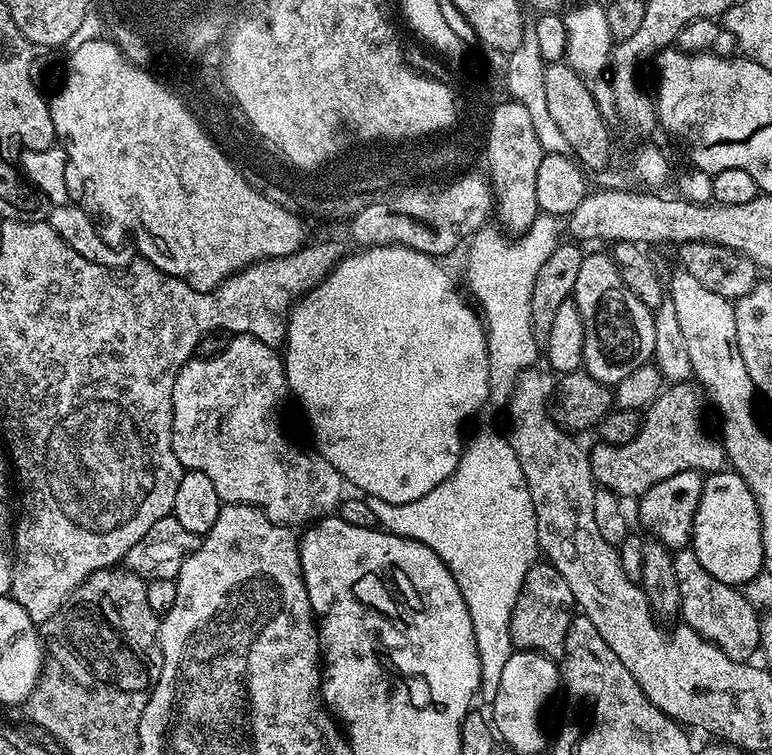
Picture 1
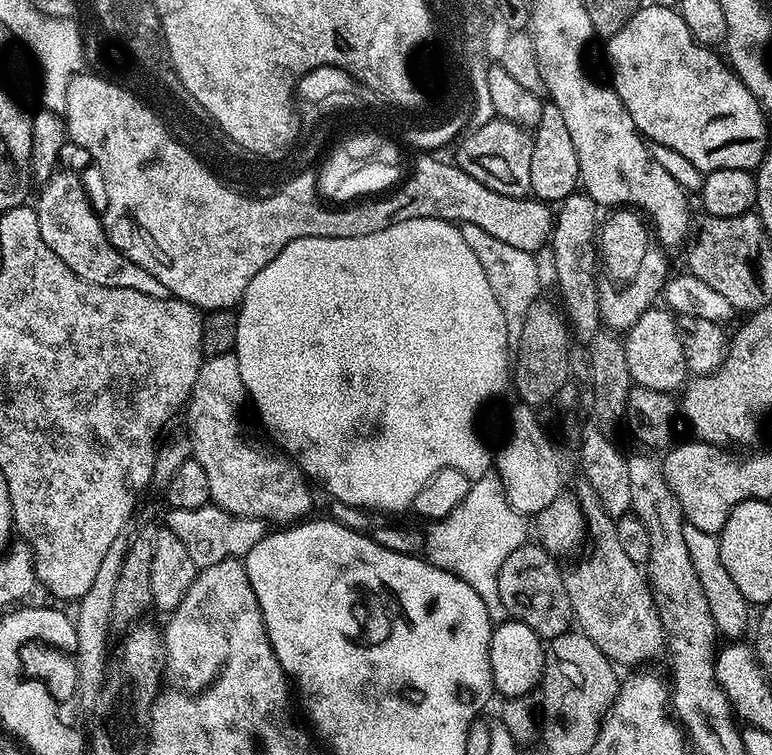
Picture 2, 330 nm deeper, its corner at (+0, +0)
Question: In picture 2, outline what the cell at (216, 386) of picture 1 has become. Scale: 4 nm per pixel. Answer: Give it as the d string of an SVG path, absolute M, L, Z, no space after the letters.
M227 352L207 357L188 398L186 423L193 440L193 457L206 470L206 479L210 481L211 503L236 516L265 522L273 520L276 526L303 521L312 508L313 489L309 481L291 456L279 447L271 443L251 444L244 437L240 429L240 411L244 404L246 408L242 370L238 370L236 355Z

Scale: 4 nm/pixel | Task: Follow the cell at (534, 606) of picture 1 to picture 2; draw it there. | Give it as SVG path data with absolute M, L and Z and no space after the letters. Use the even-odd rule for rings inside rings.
M525 542L506 562L498 574L498 594L502 594L502 606L506 606L509 617L521 620L545 641L569 631L573 623L570 598L563 584L564 572L556 565L557 557L547 552L536 542ZM569 623L569 624L568 624Z

